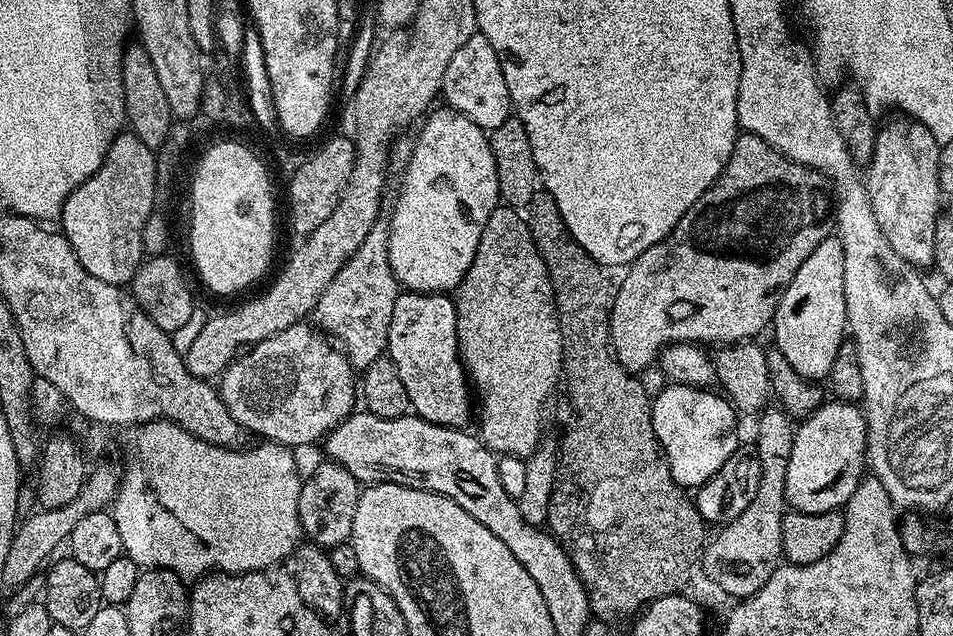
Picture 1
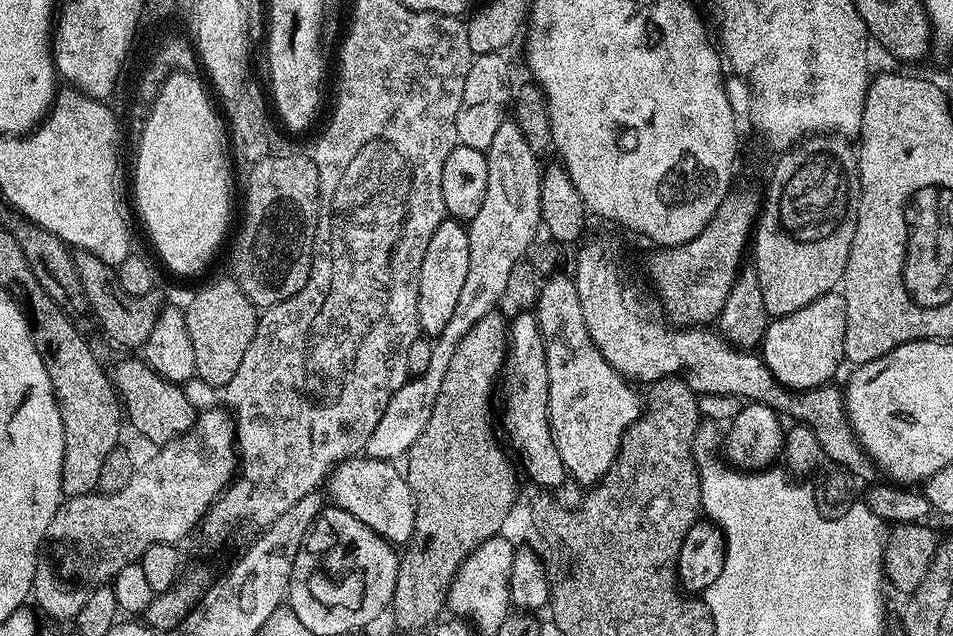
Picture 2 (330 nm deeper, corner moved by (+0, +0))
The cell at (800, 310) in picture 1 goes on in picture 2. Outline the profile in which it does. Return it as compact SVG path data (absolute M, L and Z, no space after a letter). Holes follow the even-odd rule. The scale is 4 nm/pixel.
M833 290L822 298L811 300L794 314L775 317L764 335L762 359L785 388L821 388L833 379L831 376L842 365L845 338L846 302L839 291Z

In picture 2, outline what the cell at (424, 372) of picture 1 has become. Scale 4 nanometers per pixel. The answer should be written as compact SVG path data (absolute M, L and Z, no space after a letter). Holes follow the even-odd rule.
M445 218L438 226L438 230L434 230L430 246L426 246L426 258L422 258L422 270L418 278L418 322L425 337L435 338L442 330L446 330L446 322L450 322L450 318L454 315L454 306L458 306L458 294L462 290L462 282L466 282L466 270L470 270L467 227L459 220Z

